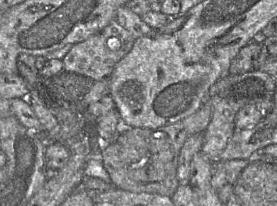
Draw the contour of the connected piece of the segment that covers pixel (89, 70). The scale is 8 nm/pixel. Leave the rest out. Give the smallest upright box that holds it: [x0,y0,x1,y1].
[62,19,135,81]

